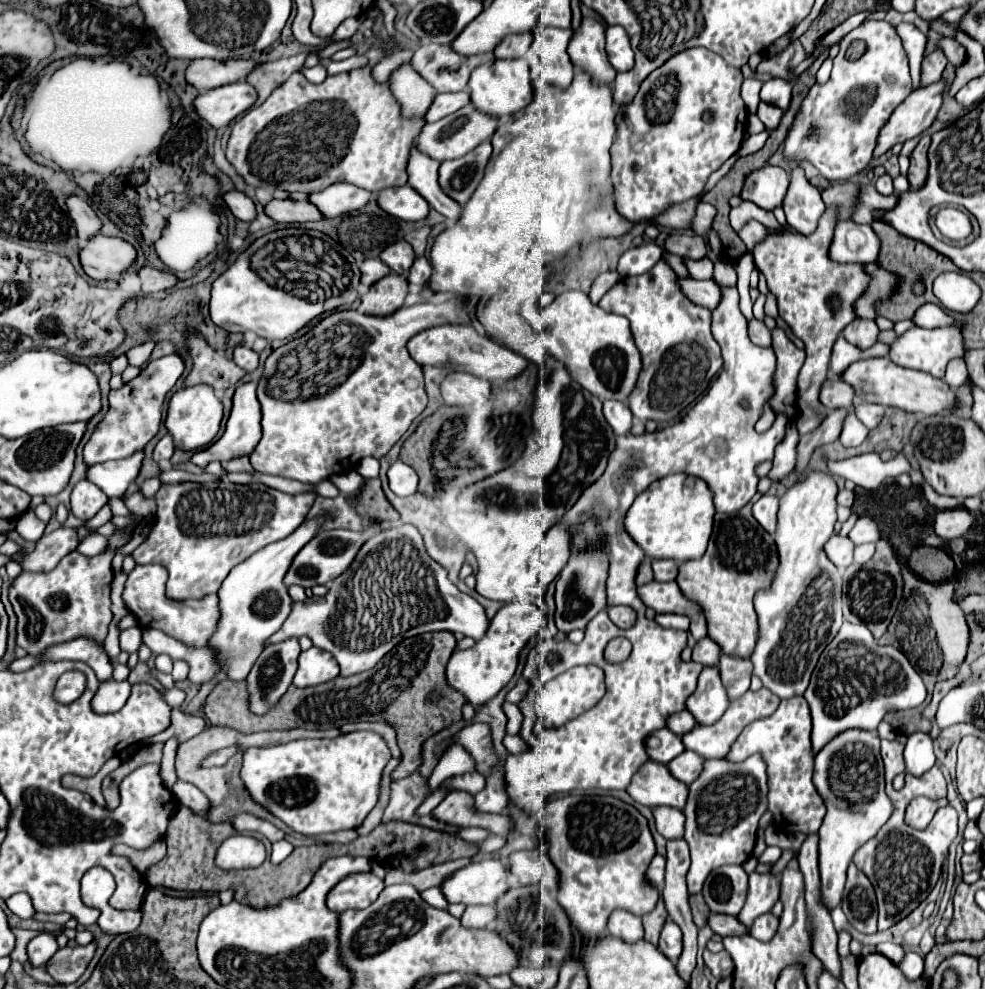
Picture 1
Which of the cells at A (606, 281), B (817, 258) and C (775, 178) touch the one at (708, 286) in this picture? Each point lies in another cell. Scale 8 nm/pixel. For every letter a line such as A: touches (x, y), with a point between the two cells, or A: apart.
A: apart
B: apart
C: apart

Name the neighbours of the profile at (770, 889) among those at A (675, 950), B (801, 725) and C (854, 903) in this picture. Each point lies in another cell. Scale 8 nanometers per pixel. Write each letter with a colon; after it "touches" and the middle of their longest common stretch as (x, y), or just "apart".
A: apart
B: apart
C: apart

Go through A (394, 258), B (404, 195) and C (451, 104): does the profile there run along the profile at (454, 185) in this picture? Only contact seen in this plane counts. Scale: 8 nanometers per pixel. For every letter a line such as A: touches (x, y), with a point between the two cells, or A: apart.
A: apart
B: apart
C: apart

